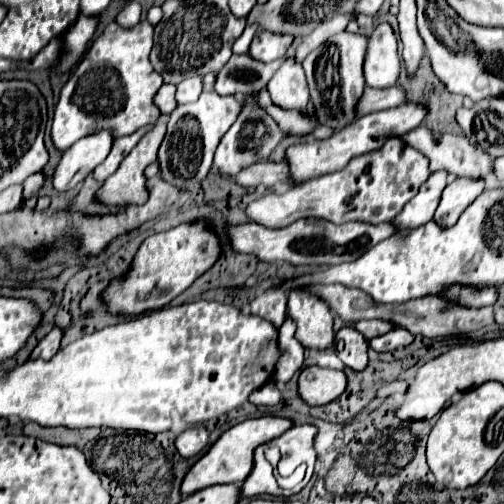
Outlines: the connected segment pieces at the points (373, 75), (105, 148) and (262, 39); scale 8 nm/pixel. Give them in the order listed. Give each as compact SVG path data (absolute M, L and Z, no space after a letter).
M381 22L375 26L367 42L365 52L365 82L373 88L389 88L399 76L399 54L397 54L397 36L391 24Z
M97 130L75 142L71 148L67 148L53 176L55 190L63 192L79 184L87 174L93 172L95 166L99 166L99 162L107 158L111 146L113 146L113 132Z
M257 32L251 42L249 56L259 62L273 62L273 60L279 60L285 56L291 42L293 42L293 36L287 36L287 34Z

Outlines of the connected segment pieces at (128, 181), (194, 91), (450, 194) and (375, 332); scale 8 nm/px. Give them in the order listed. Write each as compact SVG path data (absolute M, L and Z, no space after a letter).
M161 116L159 122L155 124L155 128L151 132L147 132L141 142L131 150L131 154L121 162L121 166L113 172L111 180L107 180L97 192L95 192L95 200L101 202L101 204L107 204L107 206L117 206L117 208L125 208L125 206L131 206L131 204L145 204L147 198L149 198L149 192L147 192L147 178L145 178L145 168L157 160L157 150L163 142L163 136L165 136L165 126L167 126L167 120Z
M195 76L195 78L187 78L183 80L179 86L177 86L177 94L175 94L175 100L177 104L187 104L187 102L195 102L199 98L203 90L203 84L201 84L201 78Z
M455 178L451 180L441 196L441 202L435 210L433 220L441 226L441 228L451 228L459 216L463 214L463 210L485 190L485 182L479 180L467 180L467 178Z
M361 320L355 324L355 328L365 336L365 338L375 338L381 334L387 334L395 330L395 324L389 320Z

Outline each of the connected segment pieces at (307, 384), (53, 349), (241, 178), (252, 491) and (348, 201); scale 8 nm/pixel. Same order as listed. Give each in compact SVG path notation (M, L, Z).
M307 366L299 374L299 396L309 406L321 406L343 394L347 386L343 370Z
M53 328L37 346L35 346L35 350L33 350L33 354L31 354L31 358L29 360L51 360L55 354L57 354L57 350L59 350L59 342L61 342L61 336L63 336L63 332L59 330L59 328Z
M257 160L255 164L251 164L251 166L243 168L243 172L239 172L235 176L235 182L245 188L257 188L261 184L267 188L273 188L279 182L289 184L289 178L285 174L287 174L287 162L281 162L281 168L279 168L267 160Z
M259 446L255 450L255 464L251 474L245 478L243 486L241 486L241 496L261 496L261 494L269 494L269 496L285 496L285 490L279 488L277 478L275 478L275 470L261 470L259 468L259 456L263 454L265 446Z
M391 136L385 140L385 144L381 148L377 148L375 152L367 152L361 156L355 156L349 160L349 164L339 170L339 172L331 172L331 174L323 174L315 180L309 180L307 184L299 184L299 186L291 186L285 192L271 192L261 196L259 200L251 202L245 210L249 222L261 224L265 228L285 228L287 224L299 220L299 218L321 218L321 220L357 220L357 222L369 222L369 224L381 224L381 222L391 222L401 210L403 206L417 194L417 190L421 188L421 184L427 182L427 178L431 176L429 170L429 162L427 156L421 156L419 150L407 146L399 136Z

